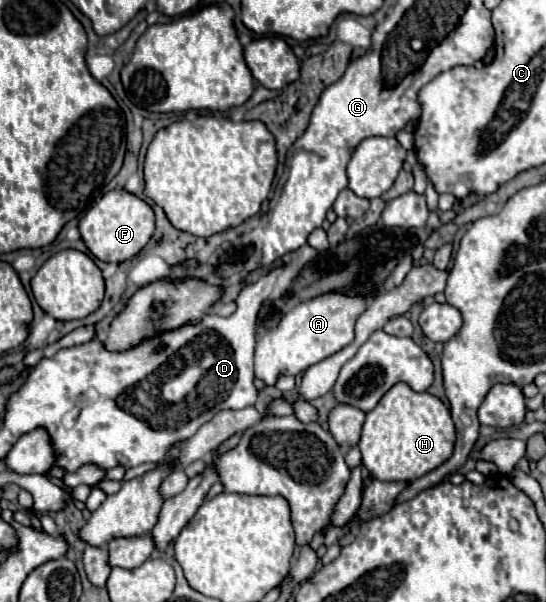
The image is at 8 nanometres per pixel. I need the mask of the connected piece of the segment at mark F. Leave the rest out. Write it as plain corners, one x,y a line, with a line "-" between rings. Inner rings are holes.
114,189
114,191
108,191
80,219
78,229
80,229
82,241
86,243
86,247
90,249
94,257
98,257
100,261
108,261
108,263
110,261
120,263
120,261
126,261
138,255
144,249
144,245
150,241
154,233
154,211
150,209
146,201
138,199
136,195
124,189

